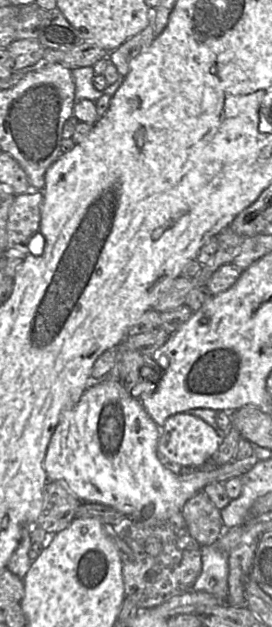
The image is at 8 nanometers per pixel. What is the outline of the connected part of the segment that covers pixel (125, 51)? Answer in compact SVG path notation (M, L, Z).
M153 24L128 39L116 50L108 53L108 58L117 68L122 77L126 77L130 70L130 63L134 58L147 49L156 38Z

